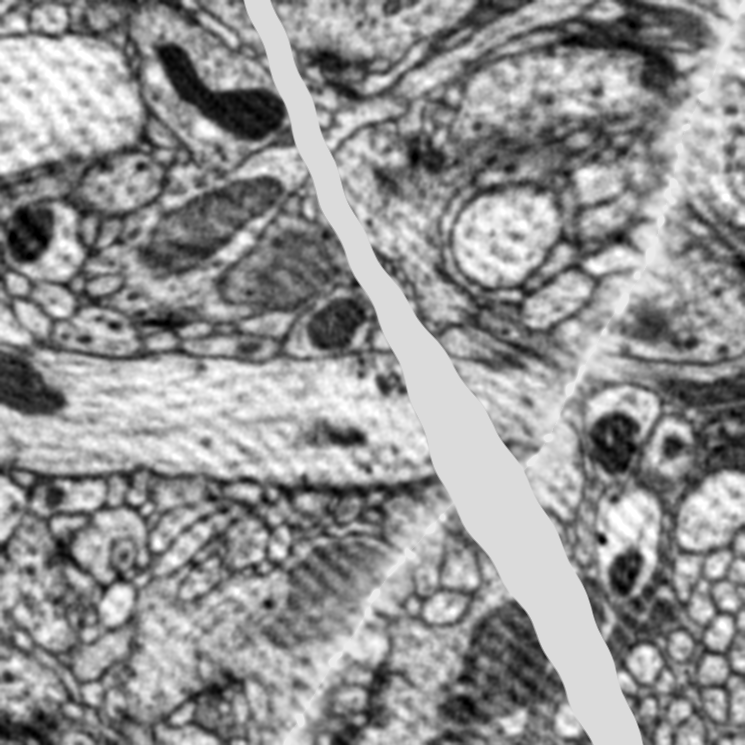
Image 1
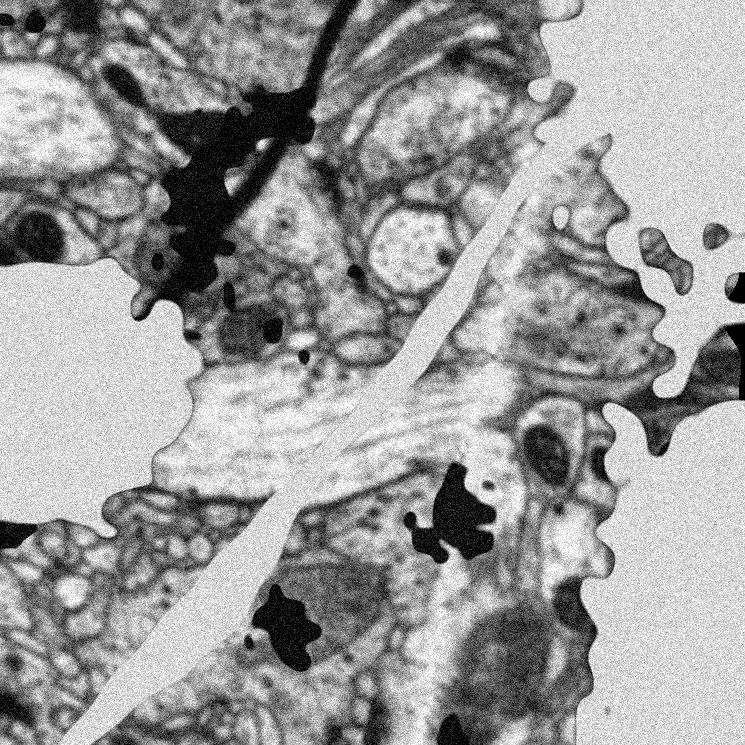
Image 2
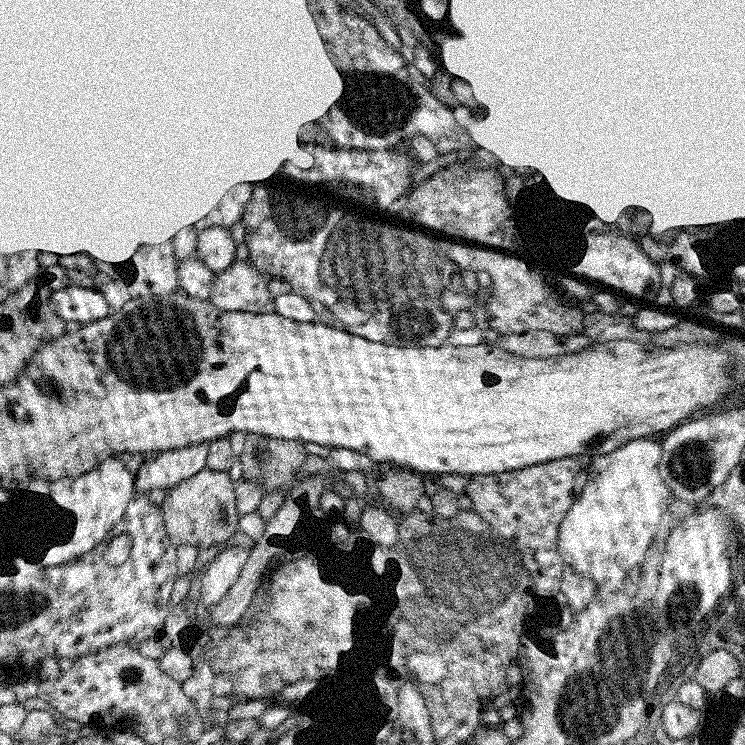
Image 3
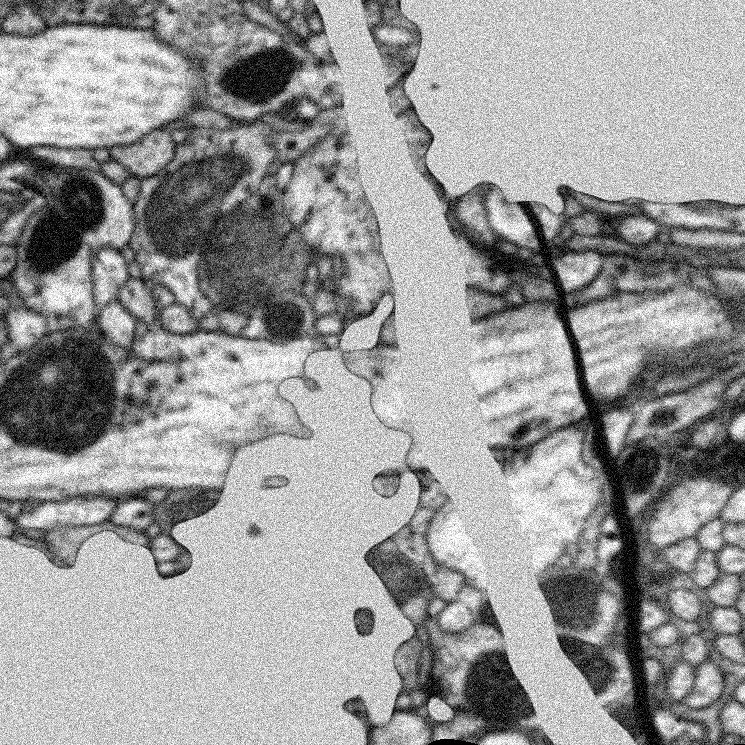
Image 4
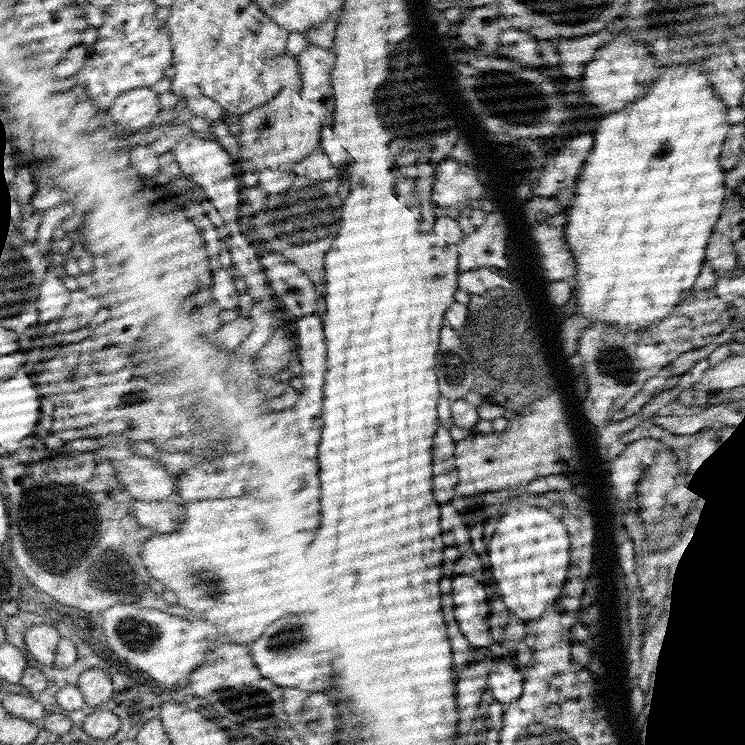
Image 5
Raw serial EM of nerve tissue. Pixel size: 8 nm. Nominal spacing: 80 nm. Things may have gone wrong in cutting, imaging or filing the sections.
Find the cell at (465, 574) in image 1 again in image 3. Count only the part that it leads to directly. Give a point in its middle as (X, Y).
(579, 591)

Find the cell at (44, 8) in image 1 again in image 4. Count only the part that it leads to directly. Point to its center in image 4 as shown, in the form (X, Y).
(23, 20)

